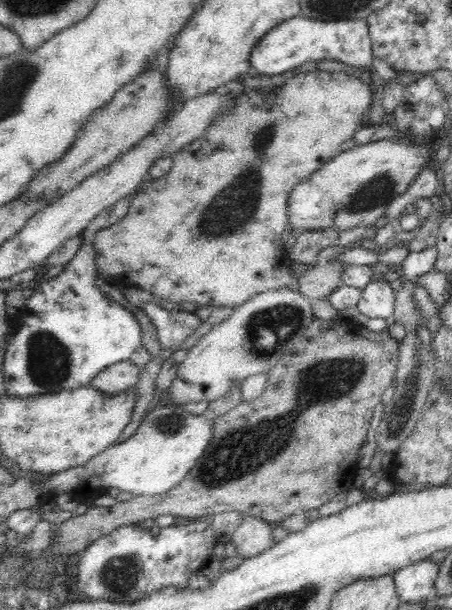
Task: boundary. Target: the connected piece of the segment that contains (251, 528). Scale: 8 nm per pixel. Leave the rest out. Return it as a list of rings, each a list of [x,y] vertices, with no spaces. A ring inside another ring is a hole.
[[[244,515],[231,540],[240,556],[250,558],[274,546],[271,523],[256,516]]]

